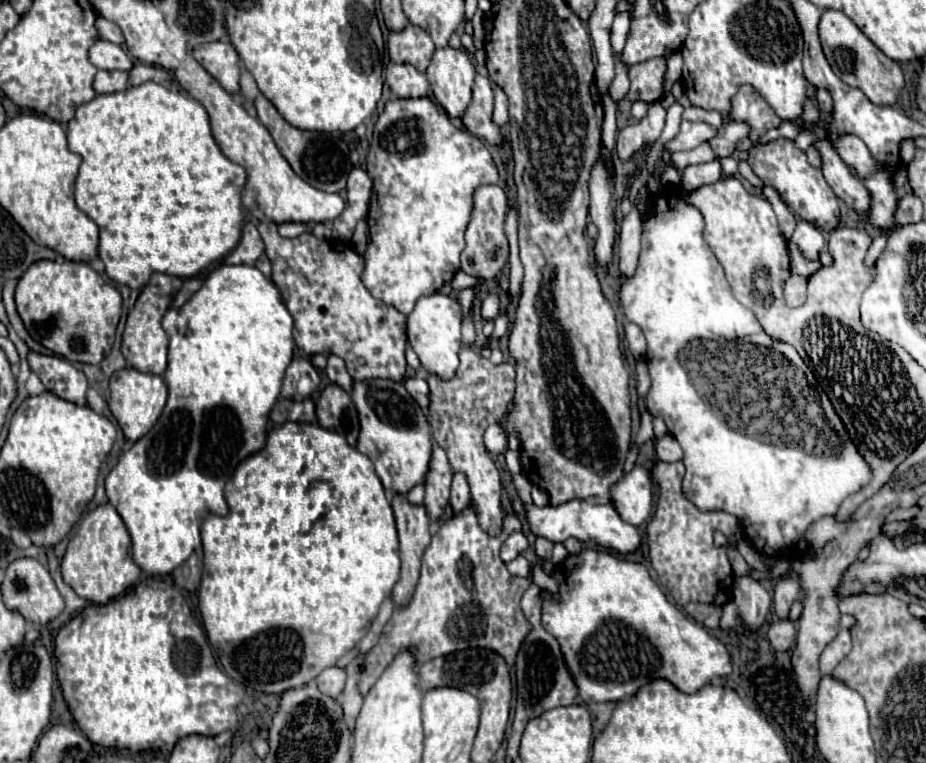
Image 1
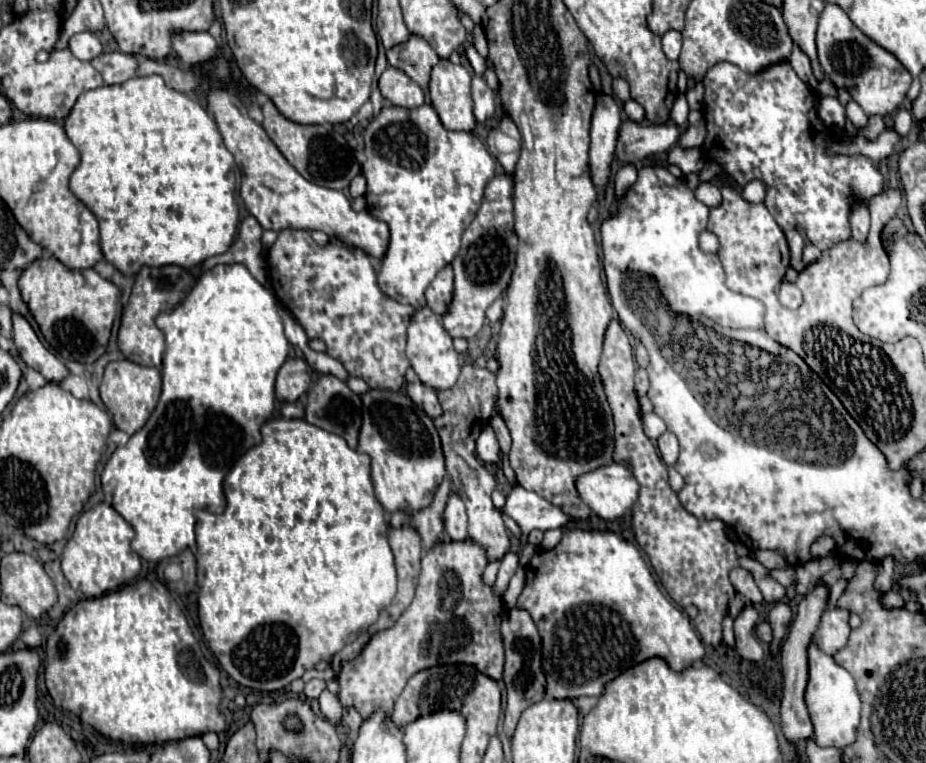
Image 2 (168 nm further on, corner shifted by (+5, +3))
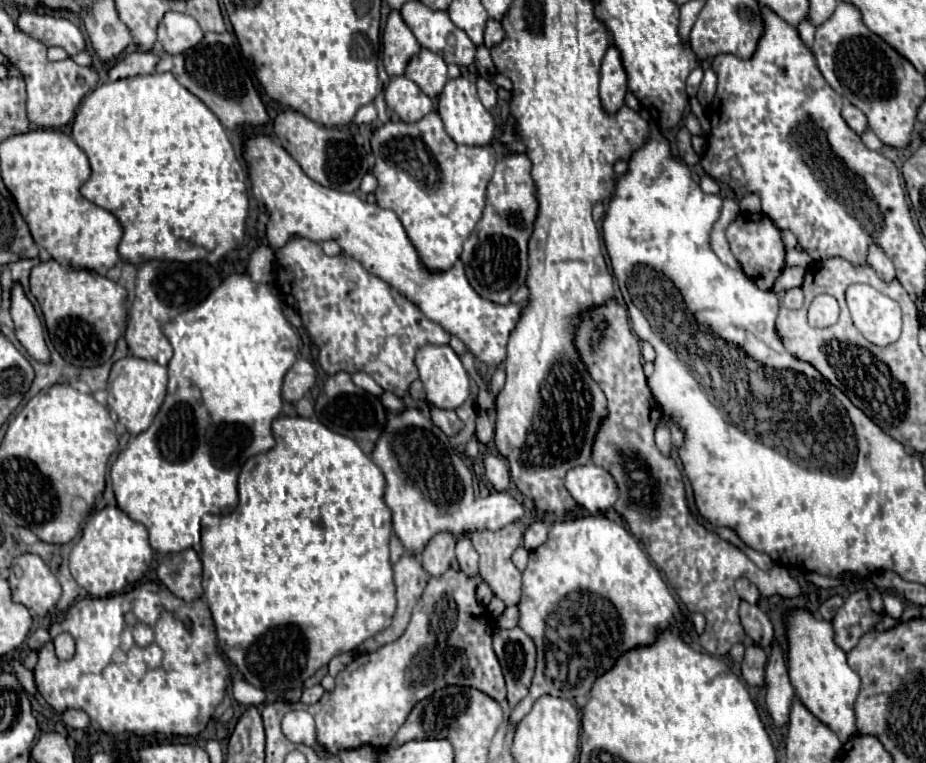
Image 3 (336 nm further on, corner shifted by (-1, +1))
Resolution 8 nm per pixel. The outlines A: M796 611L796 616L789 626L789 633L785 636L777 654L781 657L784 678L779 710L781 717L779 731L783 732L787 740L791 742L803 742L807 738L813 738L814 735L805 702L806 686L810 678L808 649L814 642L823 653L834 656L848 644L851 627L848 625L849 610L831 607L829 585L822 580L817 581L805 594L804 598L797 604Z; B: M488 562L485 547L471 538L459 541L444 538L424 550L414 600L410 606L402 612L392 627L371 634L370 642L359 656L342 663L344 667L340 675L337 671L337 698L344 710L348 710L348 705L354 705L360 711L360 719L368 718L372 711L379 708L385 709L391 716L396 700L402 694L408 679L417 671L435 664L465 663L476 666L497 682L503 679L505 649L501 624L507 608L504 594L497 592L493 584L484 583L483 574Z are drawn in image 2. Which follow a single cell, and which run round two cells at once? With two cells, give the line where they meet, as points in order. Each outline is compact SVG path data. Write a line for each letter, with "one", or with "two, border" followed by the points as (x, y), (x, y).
A: two, border (830, 607), (821, 615), (819, 625), (813, 634), (813, 641)
B: one

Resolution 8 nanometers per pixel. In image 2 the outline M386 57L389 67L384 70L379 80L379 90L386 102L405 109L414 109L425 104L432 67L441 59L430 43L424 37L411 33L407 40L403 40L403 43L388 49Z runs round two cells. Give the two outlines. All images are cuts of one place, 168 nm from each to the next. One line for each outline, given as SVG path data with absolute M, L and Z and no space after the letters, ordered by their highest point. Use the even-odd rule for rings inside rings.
M411 33L403 43L388 49L386 57L389 66L404 71L425 91L428 88L432 67L441 59L430 43L415 33Z
M387 67L381 74L379 90L386 102L405 109L414 109L427 102L427 93L416 81L396 67Z

